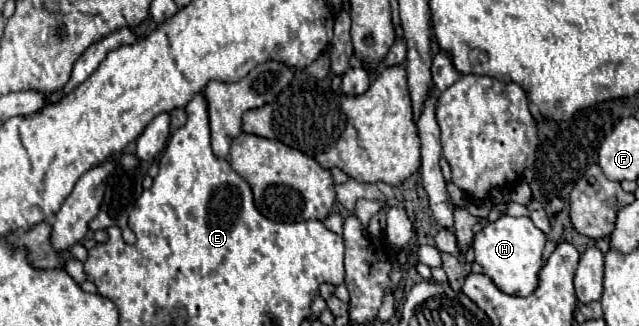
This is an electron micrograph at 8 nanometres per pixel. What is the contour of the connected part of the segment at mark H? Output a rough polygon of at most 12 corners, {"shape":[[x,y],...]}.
{"shape":[[503,214],[475,234],[475,262],[501,292],[529,296],[545,234]]}

